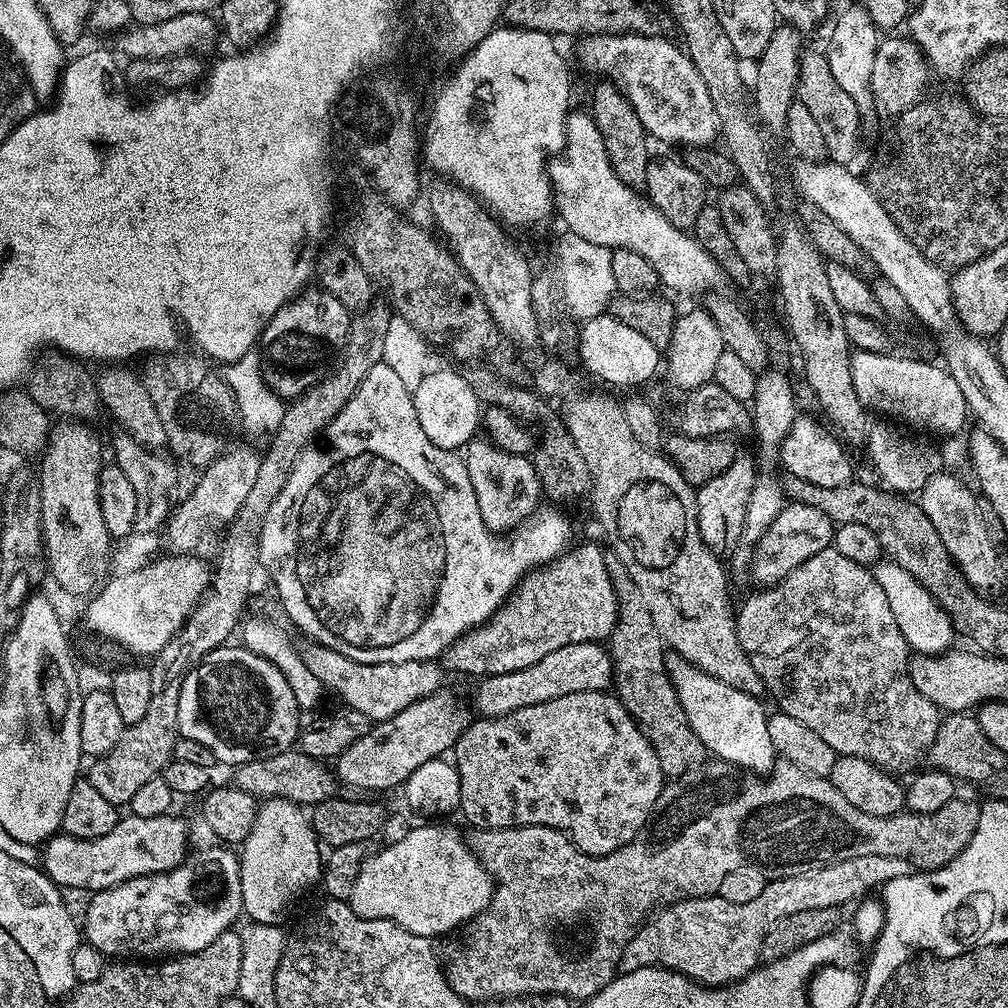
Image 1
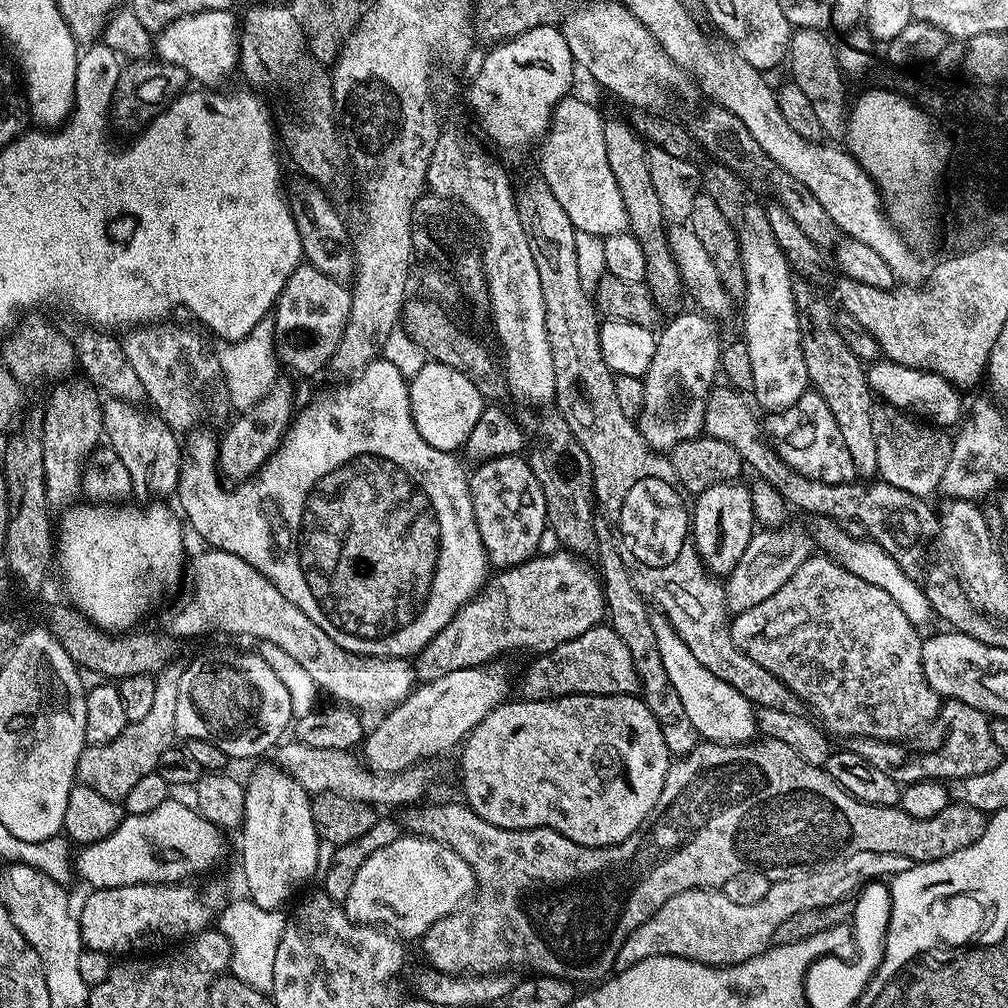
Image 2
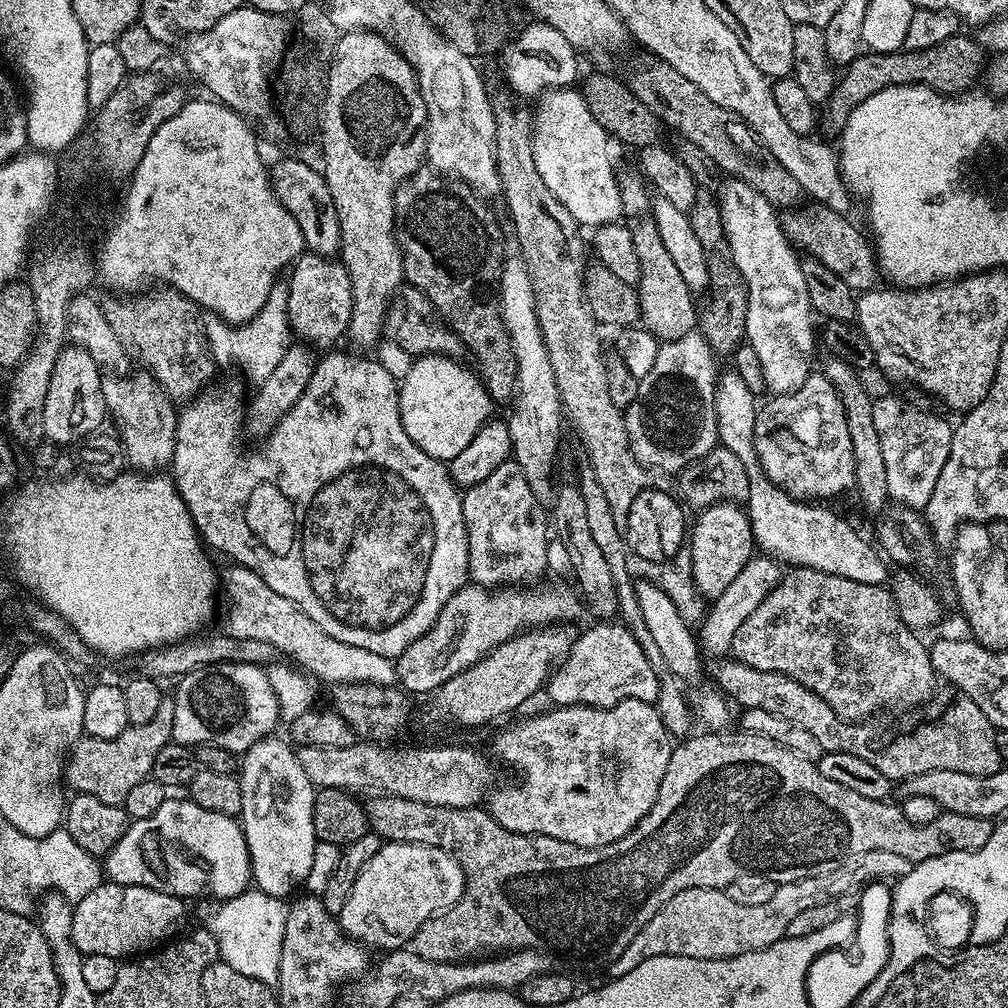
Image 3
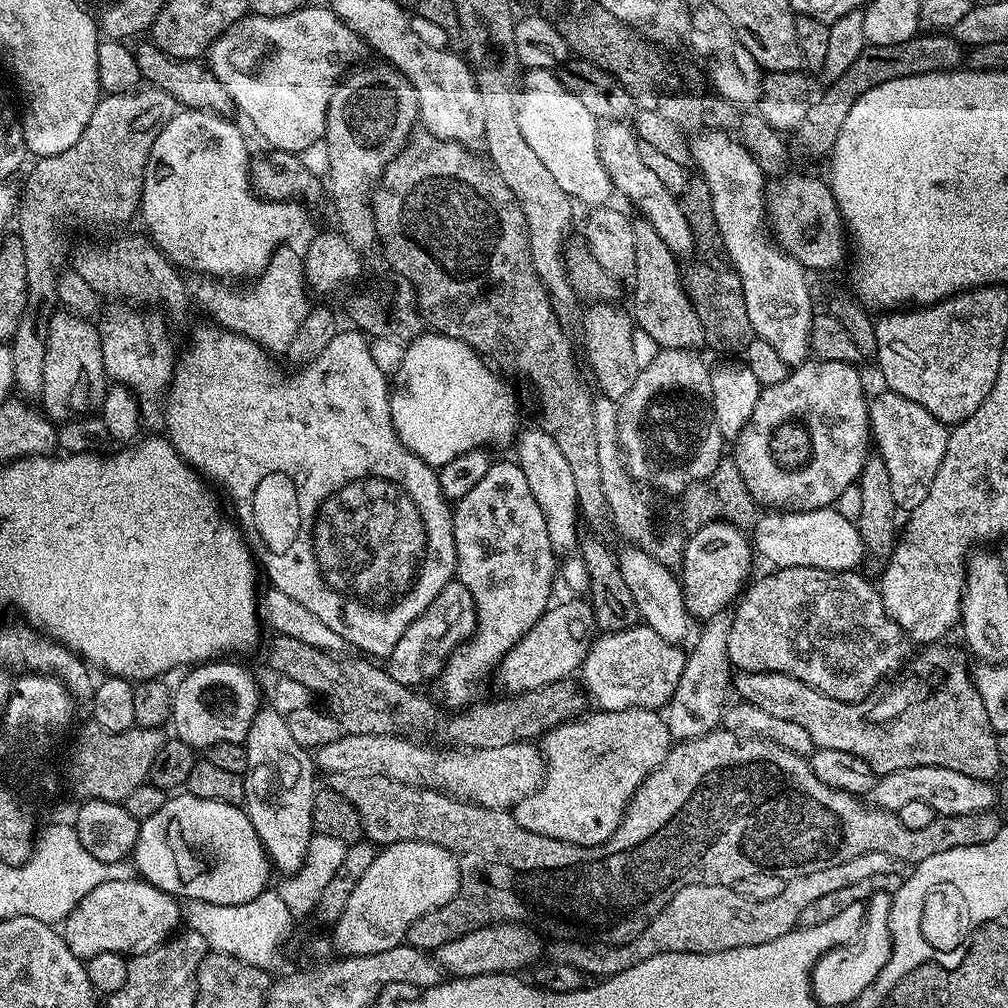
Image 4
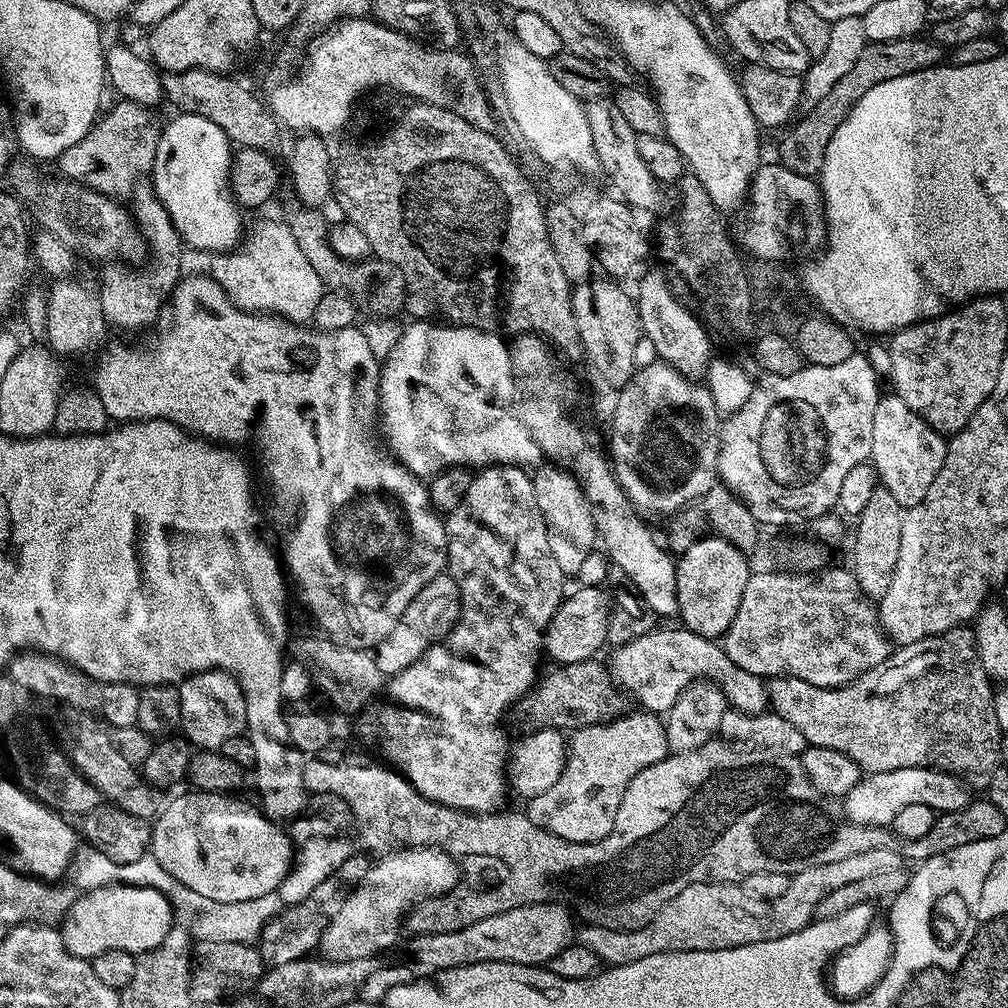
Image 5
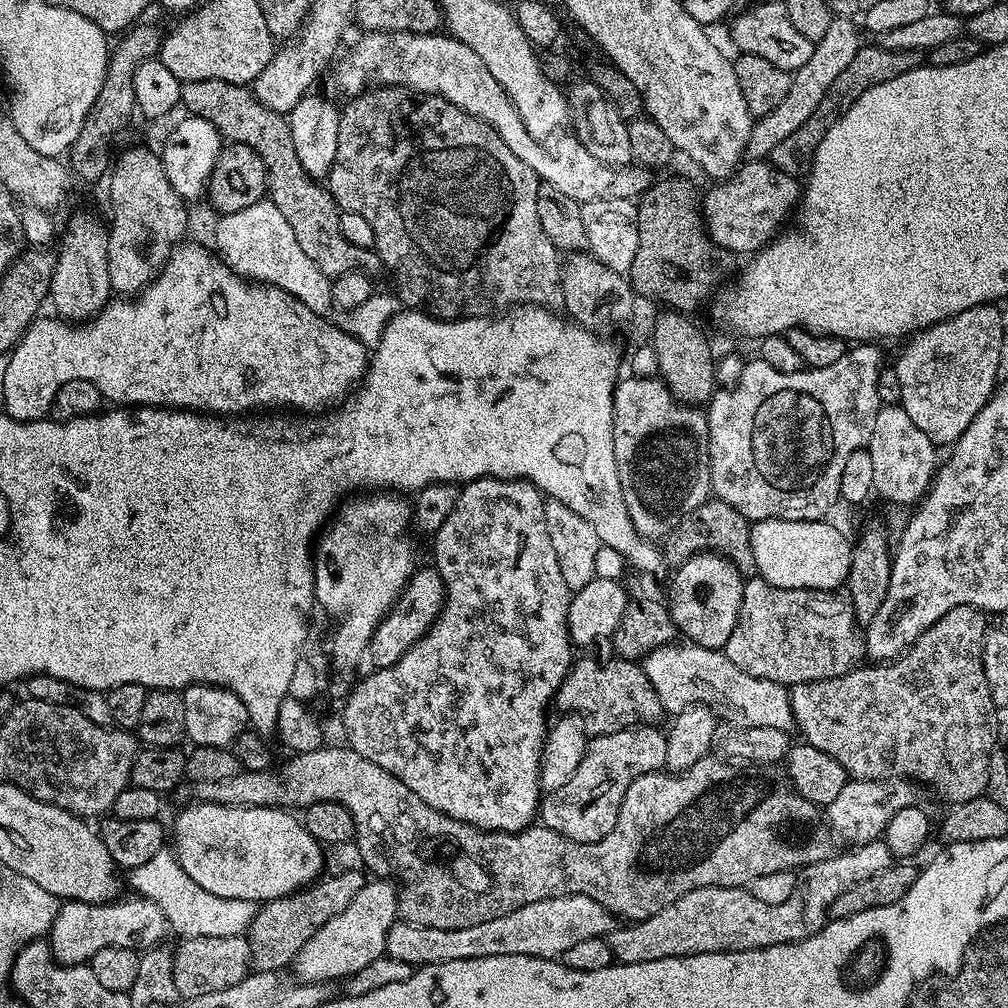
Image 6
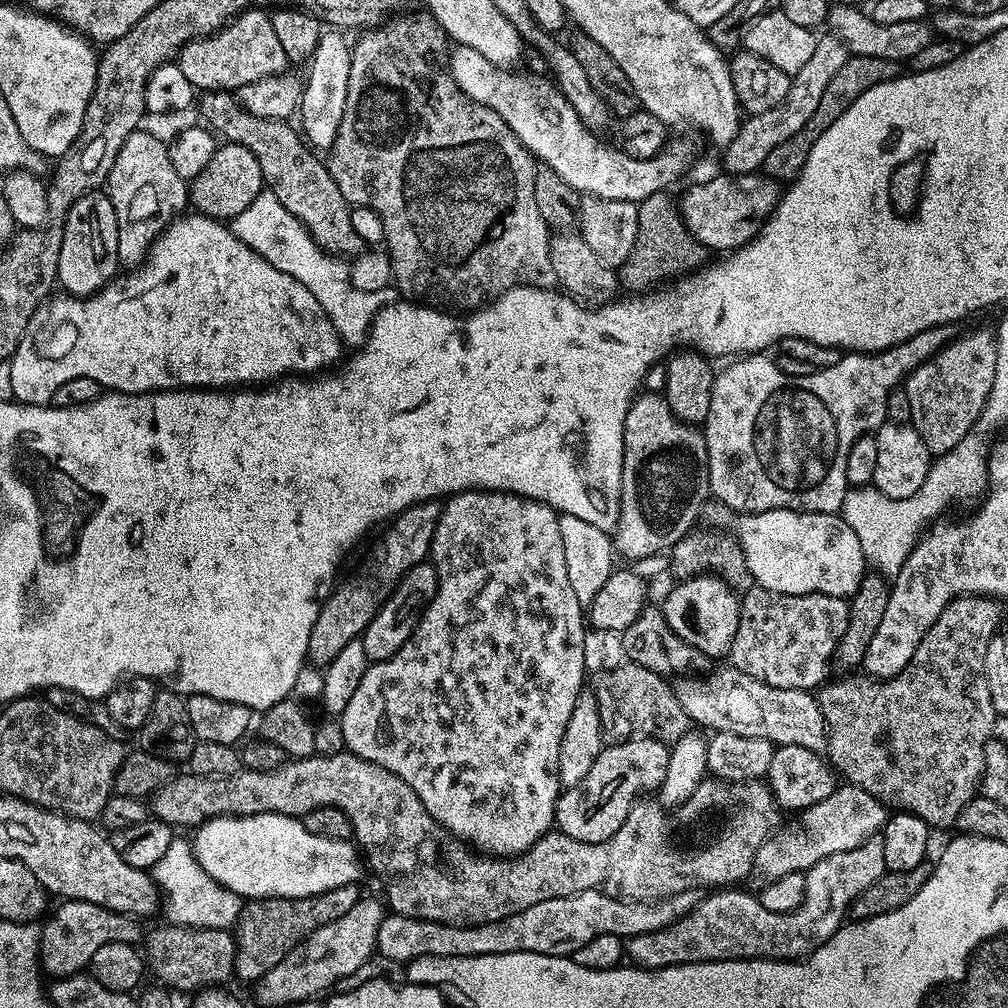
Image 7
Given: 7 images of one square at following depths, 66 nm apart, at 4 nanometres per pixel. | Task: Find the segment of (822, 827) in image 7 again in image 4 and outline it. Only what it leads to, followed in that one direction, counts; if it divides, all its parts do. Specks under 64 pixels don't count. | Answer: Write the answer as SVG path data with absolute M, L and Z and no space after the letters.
M910 766L906 770L883 773L872 788L870 800L875 807L897 814L910 802L926 802L936 815L953 816L995 809L998 788L991 780L970 778L970 774L958 774L958 770L946 770L946 766Z

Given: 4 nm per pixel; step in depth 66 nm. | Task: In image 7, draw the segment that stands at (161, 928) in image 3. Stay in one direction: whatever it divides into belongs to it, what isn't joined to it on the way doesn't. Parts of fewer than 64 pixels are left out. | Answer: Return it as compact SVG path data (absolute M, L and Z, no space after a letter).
M64 900L61 905L61 908L52 917L49 915L43 921L38 945L39 967L43 971L45 968L52 978L83 973L91 965L94 953L101 946L106 946L110 942L117 940L127 944L136 944L141 939L142 931L140 932L141 921L139 919L103 908L94 902Z

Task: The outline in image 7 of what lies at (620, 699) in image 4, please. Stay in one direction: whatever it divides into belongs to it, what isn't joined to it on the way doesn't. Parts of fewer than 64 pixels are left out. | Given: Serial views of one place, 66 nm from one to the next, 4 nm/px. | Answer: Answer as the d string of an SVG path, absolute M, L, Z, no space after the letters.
M731 666L710 673L704 681L688 679L692 678L677 679L680 681L675 681L674 691L682 709L701 729L733 732L746 738L767 738L776 746L789 744L806 746L806 750L818 753L825 751L824 719L820 705L811 691L770 686Z

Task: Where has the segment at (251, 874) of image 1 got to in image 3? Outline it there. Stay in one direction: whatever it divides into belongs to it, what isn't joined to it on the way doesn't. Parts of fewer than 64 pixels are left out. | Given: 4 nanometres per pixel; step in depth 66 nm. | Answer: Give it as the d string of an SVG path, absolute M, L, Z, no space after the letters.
M270 735L254 742L254 746L250 746L239 761L238 779L242 786L242 810L238 819L244 830L255 887L271 896L288 898L293 895L291 892L296 887L300 888L305 883L313 865L317 843L314 834L314 798L317 789L310 782L310 778L306 778L306 770L302 770L297 749L287 739L276 739L275 735Z

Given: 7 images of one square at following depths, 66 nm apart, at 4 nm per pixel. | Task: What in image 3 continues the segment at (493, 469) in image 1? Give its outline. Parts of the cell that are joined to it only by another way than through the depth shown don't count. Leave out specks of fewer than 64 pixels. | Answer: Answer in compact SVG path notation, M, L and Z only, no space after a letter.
M517 464L498 466L478 486L467 489L462 496L462 518L468 539L471 583L495 590L501 586L524 586L543 577L540 575L548 564L550 516Z

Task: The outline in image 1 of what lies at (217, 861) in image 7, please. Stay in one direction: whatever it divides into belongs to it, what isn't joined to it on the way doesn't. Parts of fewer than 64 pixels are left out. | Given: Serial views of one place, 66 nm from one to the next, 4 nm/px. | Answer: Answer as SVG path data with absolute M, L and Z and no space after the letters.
M131 814L125 817L125 820L117 819L114 830L102 834L102 838L75 840L63 834L52 836L42 848L42 868L49 879L61 889L85 888L86 893L93 894L139 876L169 872L188 855L188 828L176 814L158 818L138 818Z

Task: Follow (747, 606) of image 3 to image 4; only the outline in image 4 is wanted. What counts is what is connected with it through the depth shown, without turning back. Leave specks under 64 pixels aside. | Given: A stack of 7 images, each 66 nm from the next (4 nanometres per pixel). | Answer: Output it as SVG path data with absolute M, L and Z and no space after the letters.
M721 614L701 627L704 629L696 640L696 649L687 655L682 678L678 678L678 686L666 705L666 719L673 741L702 738L721 727L726 701L729 699L728 692L730 696L728 643L731 626L731 615Z

